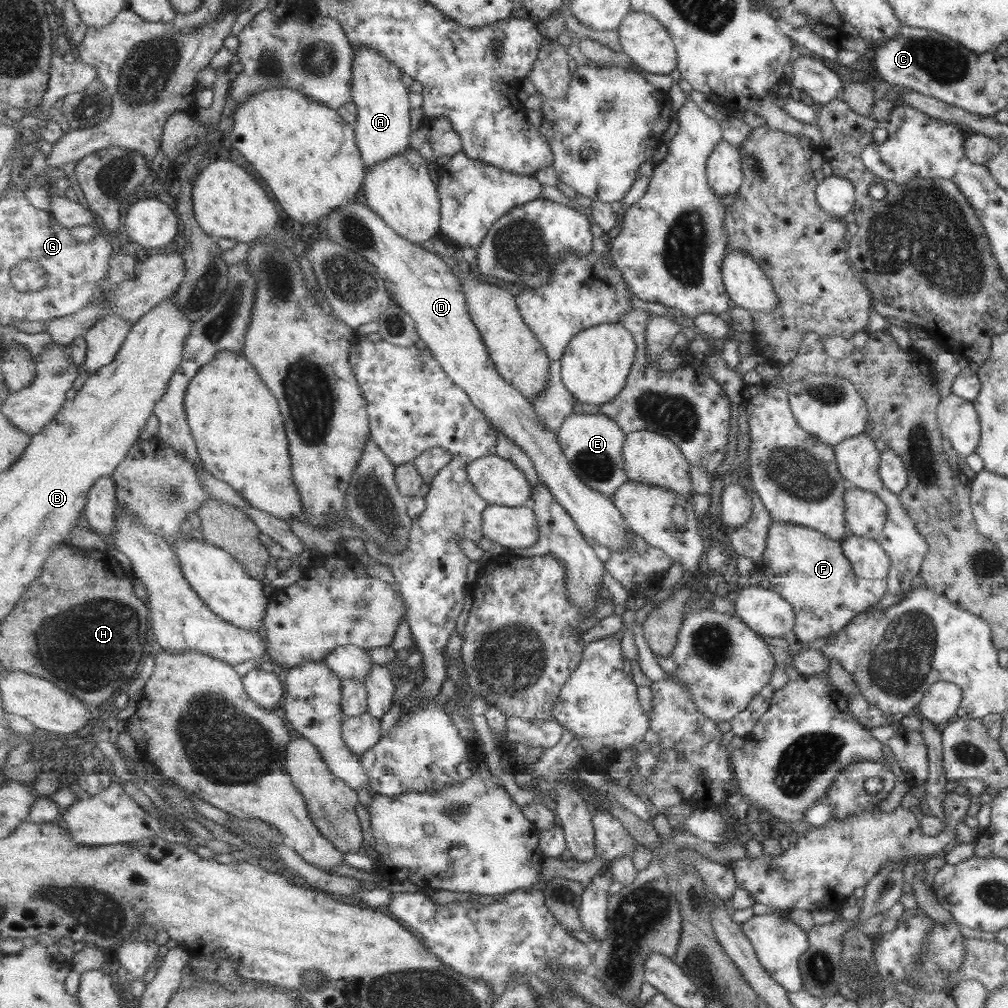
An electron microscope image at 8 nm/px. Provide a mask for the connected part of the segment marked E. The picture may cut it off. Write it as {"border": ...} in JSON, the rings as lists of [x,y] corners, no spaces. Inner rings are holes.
{"border":[[[602,412],[569,416],[559,432],[559,440],[575,471],[597,491],[614,497],[631,477],[627,471],[624,447],[629,433],[616,420]]]}

